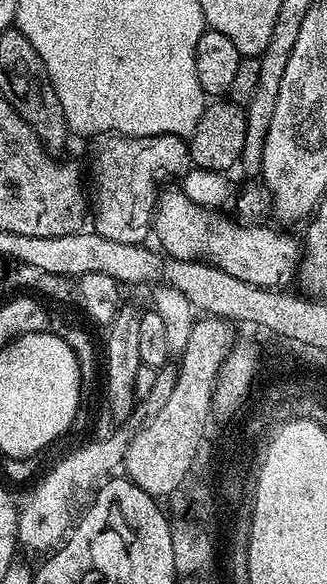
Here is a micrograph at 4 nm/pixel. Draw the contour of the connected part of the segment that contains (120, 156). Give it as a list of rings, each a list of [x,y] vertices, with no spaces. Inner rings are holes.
[[[99,134],[88,142],[89,167],[91,169],[91,185],[89,181],[89,215],[92,230],[105,239],[117,243],[144,244],[150,236],[154,214],[157,209],[159,183],[181,174],[190,166],[190,146],[177,135],[159,135],[149,137],[121,136],[119,134]]]

